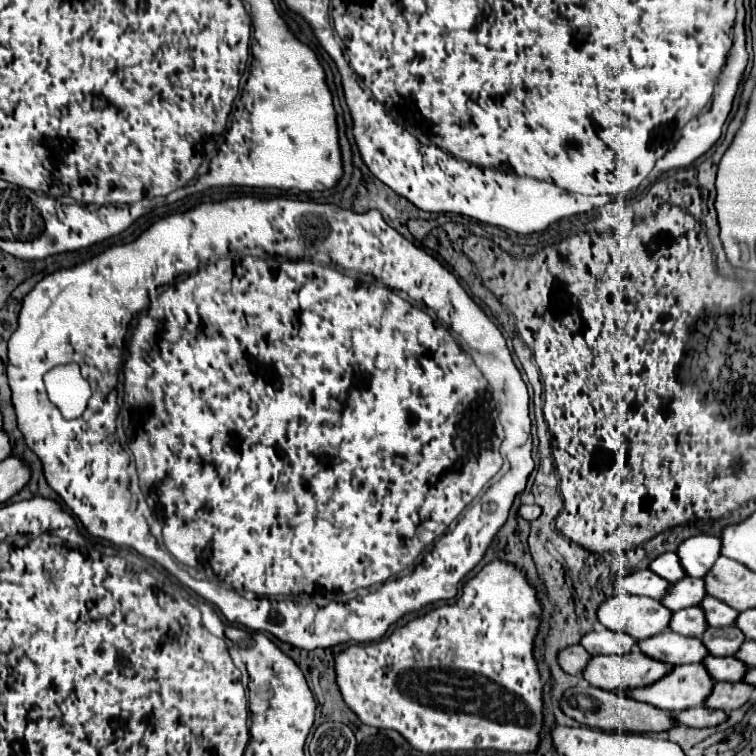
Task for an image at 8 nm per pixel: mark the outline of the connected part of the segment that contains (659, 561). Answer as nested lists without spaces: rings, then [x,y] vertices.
[[[664,553],[664,555],[656,557],[656,559],[652,561],[650,569],[652,569],[656,575],[664,577],[666,581],[670,581],[670,583],[680,581],[680,579],[684,579],[684,575],[686,575],[686,571],[684,571],[684,567],[680,565],[680,559],[678,559],[676,553]]]

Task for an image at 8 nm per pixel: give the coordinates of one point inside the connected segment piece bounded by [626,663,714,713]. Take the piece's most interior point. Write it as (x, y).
(687, 686)

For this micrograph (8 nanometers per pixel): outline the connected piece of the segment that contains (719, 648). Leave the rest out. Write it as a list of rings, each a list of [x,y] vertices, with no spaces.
[[[730,625],[724,629],[708,627],[706,633],[702,635],[702,641],[704,645],[708,645],[708,651],[712,655],[736,655],[746,637],[736,625]]]

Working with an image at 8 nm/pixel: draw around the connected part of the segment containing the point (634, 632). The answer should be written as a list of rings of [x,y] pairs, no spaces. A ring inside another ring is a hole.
[[[614,595],[598,609],[598,621],[634,639],[648,639],[668,629],[672,611],[660,601],[636,595]]]

